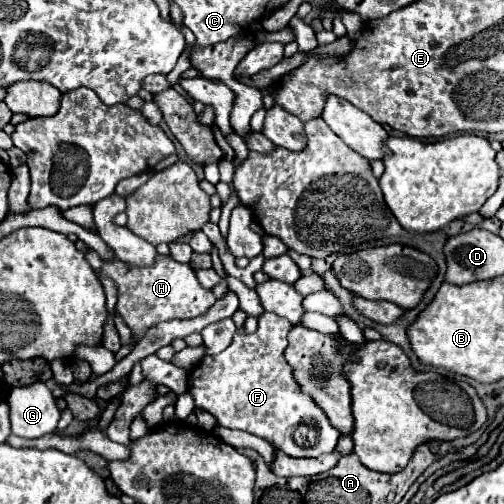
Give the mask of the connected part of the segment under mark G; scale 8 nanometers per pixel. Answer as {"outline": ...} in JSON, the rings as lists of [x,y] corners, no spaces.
{"outline":[[[46,382],[12,388],[6,404],[10,406],[10,424],[16,436],[40,438],[56,430],[60,410]]]}

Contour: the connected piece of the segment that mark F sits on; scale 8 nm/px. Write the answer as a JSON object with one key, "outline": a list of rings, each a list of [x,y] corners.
{"outline":[[[264,312],[254,334],[236,332],[232,344],[214,356],[204,356],[188,374],[188,392],[198,410],[210,412],[220,426],[246,430],[268,440],[274,448],[296,458],[316,458],[336,448],[340,432],[330,424],[314,398],[302,392],[294,380],[282,350],[288,344],[292,324]]]}

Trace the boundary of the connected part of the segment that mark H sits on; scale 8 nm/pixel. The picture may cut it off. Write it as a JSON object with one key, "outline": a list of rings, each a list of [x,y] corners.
{"outline":[[[156,254],[152,266],[134,266],[126,264],[120,258],[102,260],[102,268],[96,270],[96,276],[114,280],[118,288],[118,304],[116,312],[122,316],[122,320],[128,324],[132,334],[136,338],[142,338],[152,326],[160,322],[168,322],[174,318],[196,318],[206,314],[212,304],[216,302],[216,296],[212,290],[206,290],[200,286],[196,278],[196,270],[190,264],[176,262],[172,256]]]}

